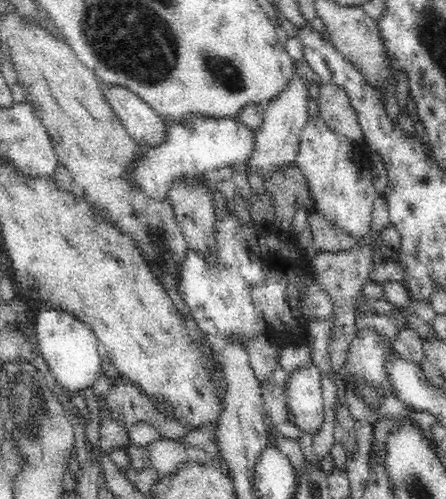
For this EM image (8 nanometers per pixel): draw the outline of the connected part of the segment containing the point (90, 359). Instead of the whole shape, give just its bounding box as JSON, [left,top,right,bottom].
[34,303,104,394]

